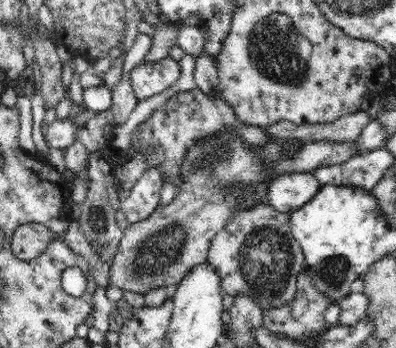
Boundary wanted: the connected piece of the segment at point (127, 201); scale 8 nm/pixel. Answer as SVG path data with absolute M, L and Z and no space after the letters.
M150 168L142 173L136 185L125 192L121 201L121 209L130 224L146 219L160 204L163 181L156 168Z

